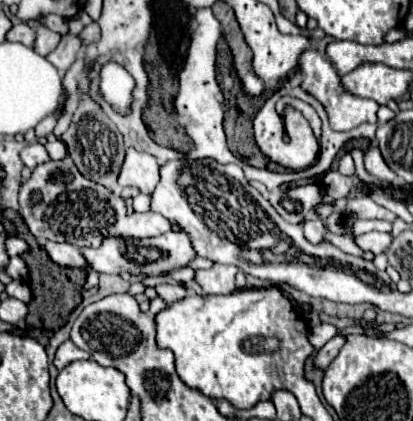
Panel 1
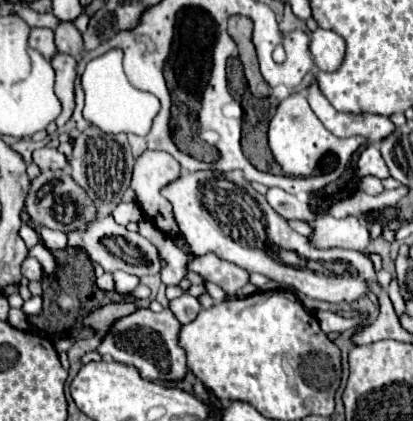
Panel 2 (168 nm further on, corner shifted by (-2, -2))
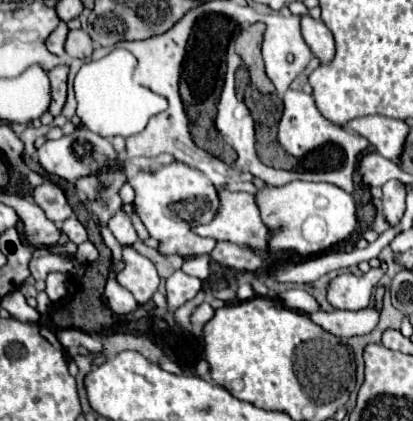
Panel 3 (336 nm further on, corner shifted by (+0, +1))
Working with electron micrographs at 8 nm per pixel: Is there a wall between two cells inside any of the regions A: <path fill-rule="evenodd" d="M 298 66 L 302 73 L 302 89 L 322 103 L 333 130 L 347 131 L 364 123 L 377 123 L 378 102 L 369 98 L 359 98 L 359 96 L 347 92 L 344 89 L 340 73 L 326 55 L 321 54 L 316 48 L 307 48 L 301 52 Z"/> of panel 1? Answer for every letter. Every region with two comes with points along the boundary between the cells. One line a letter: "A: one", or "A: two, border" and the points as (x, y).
A: one

